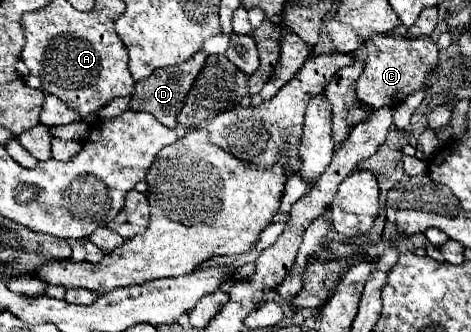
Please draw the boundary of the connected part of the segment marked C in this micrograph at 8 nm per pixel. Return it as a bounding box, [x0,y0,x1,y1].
[356,34,438,110]

